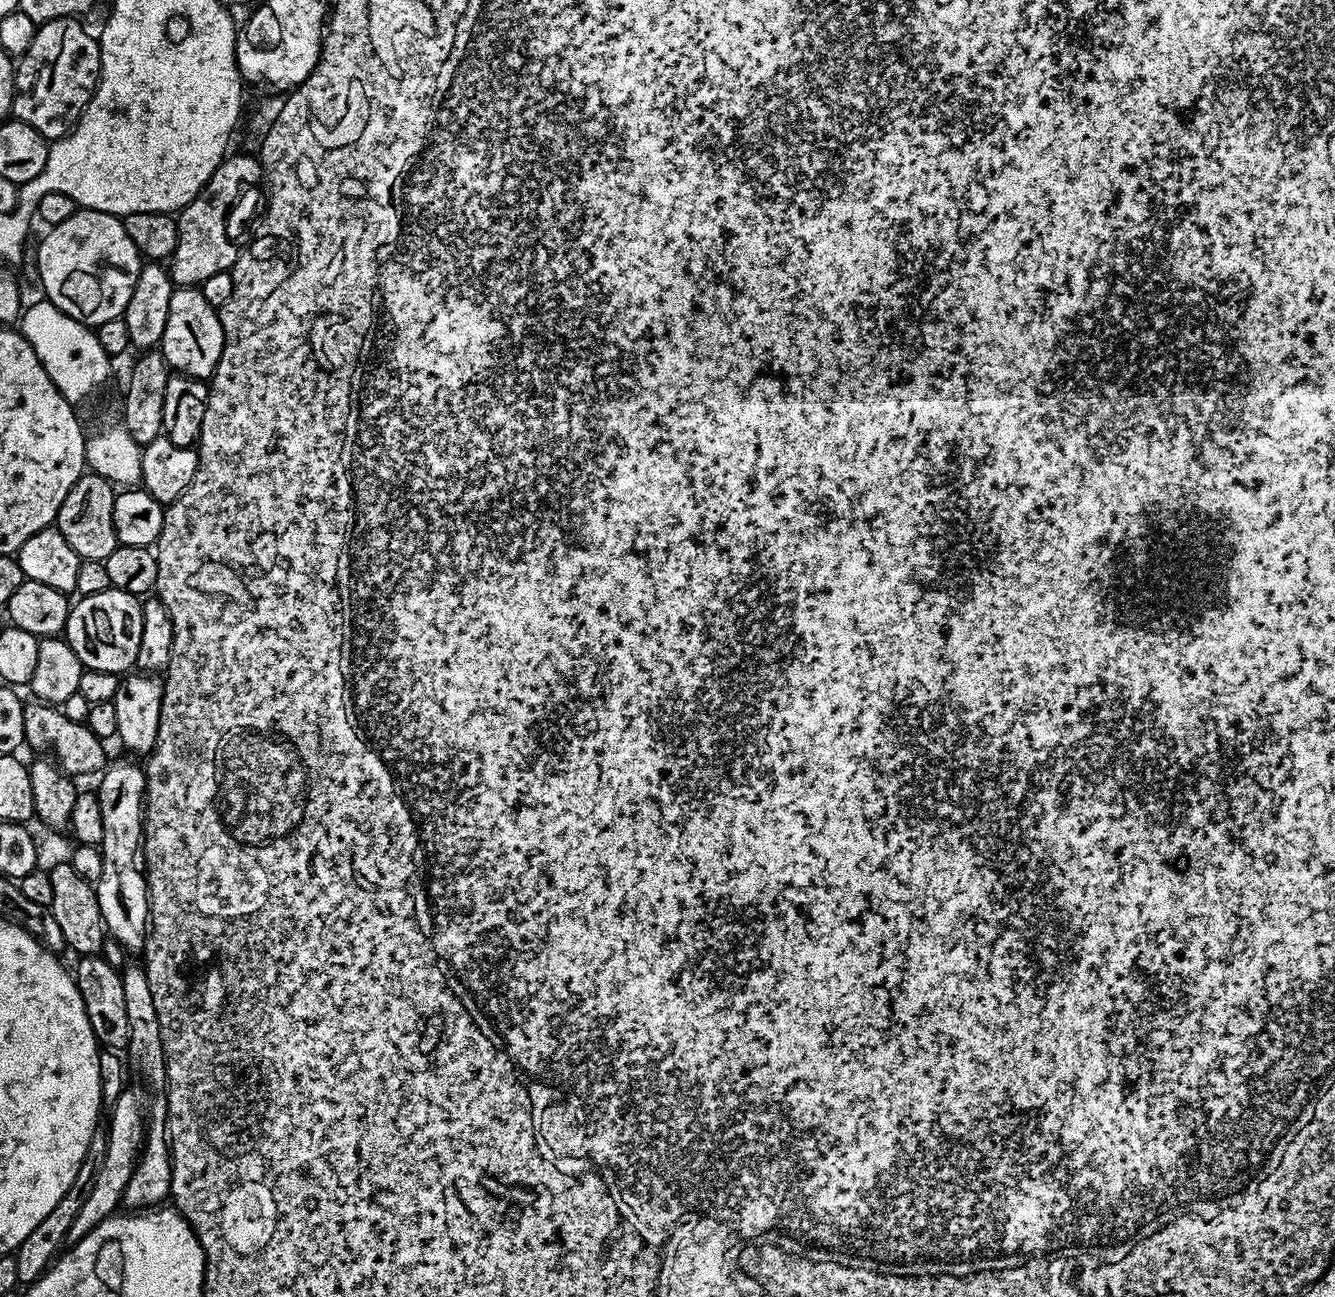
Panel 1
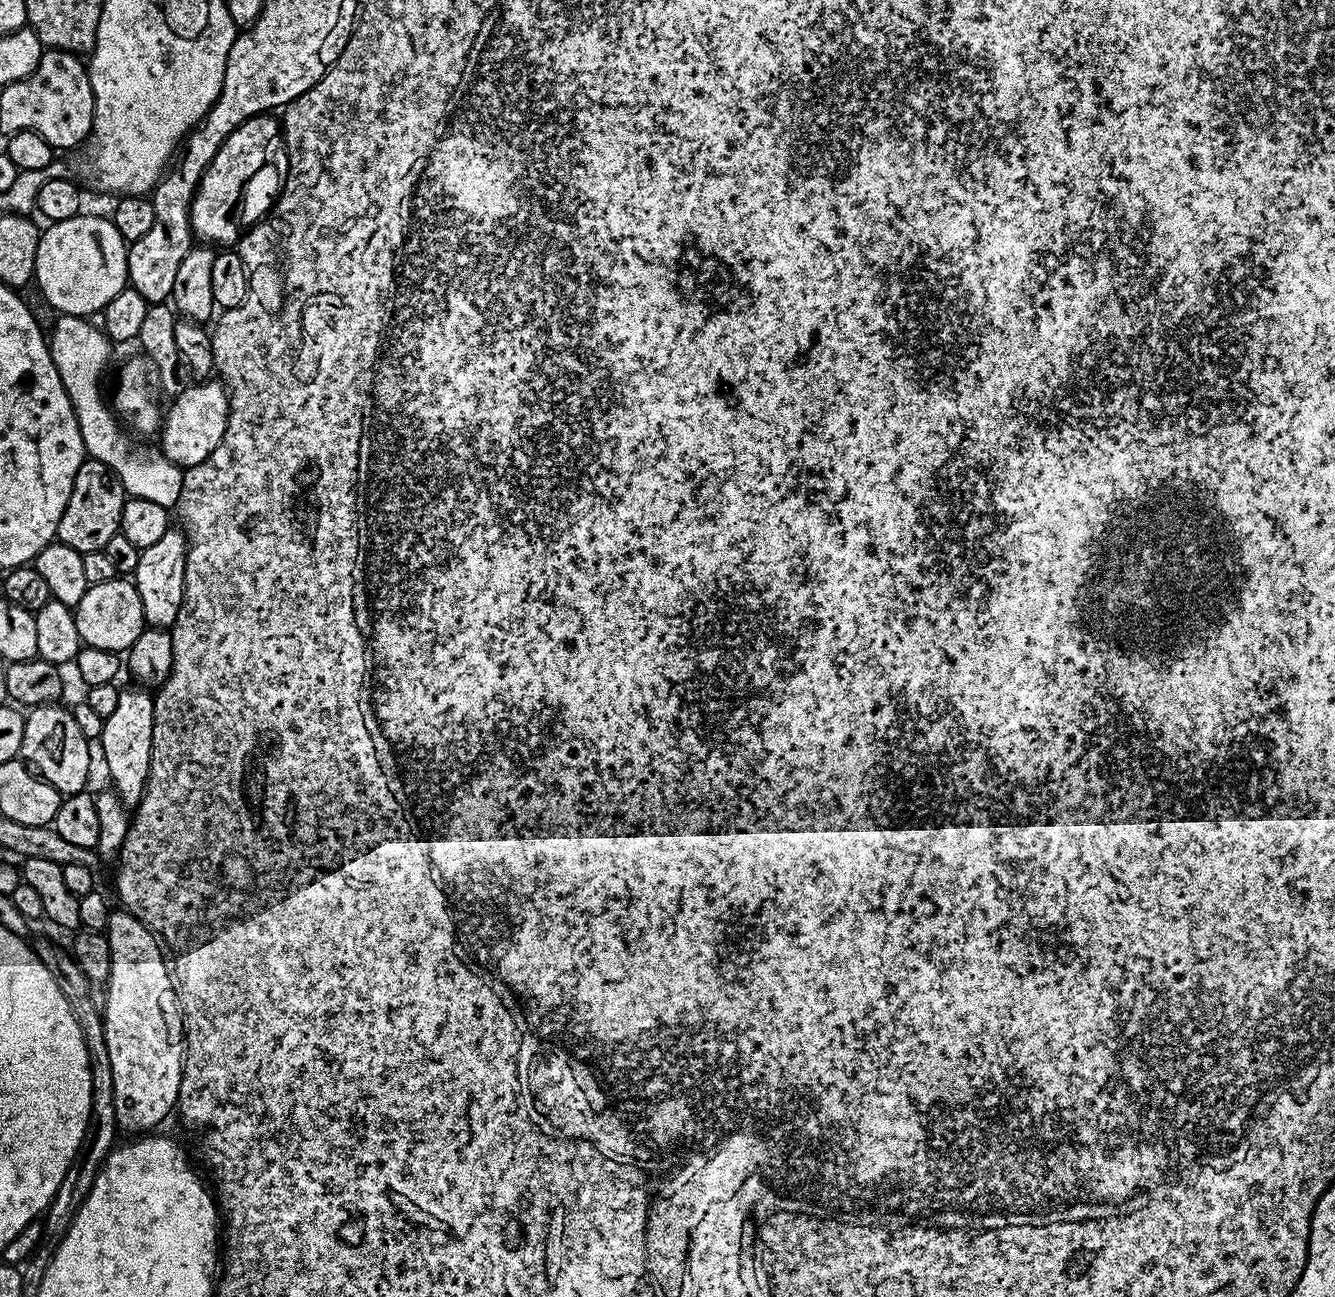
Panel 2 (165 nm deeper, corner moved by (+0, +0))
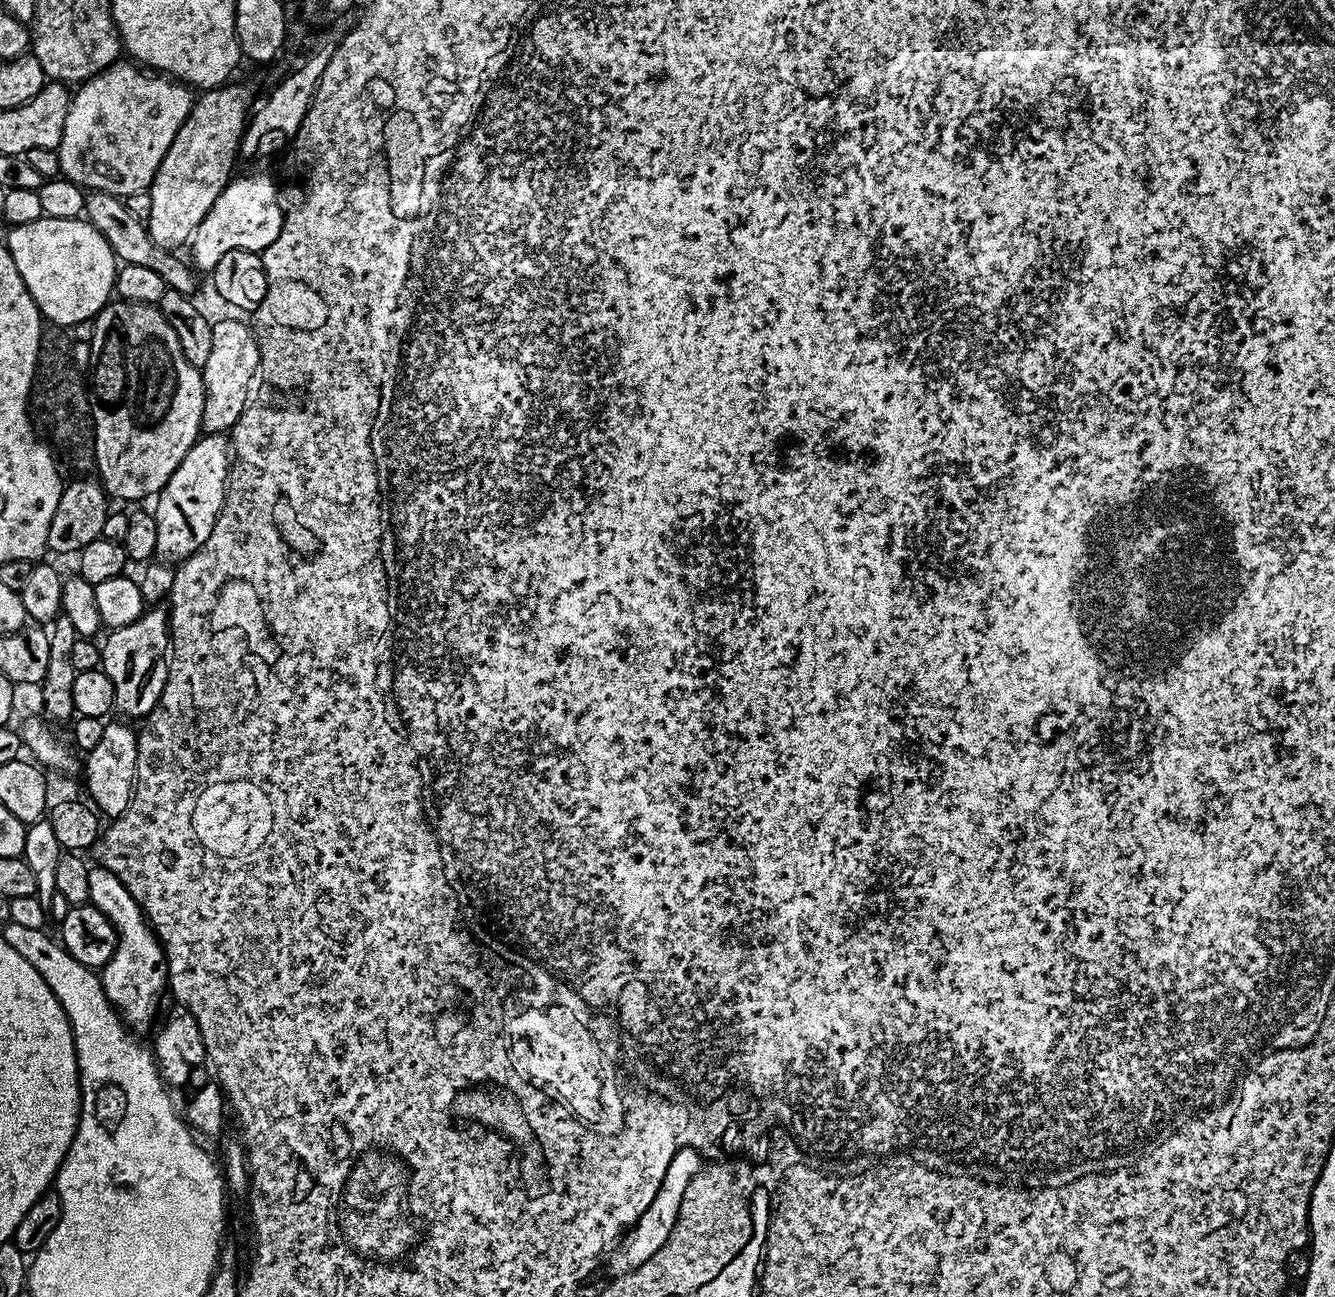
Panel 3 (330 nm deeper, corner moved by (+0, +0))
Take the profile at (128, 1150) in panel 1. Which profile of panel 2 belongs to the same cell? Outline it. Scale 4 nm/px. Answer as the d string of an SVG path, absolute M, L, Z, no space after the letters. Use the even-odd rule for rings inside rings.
M112 910L106 935L110 942L110 974L102 1017L114 1074L116 1126L132 1132L128 1134L148 1134L159 1129L156 1127L177 1111L180 1102L186 1043L184 1014L176 980L170 975L169 961L164 961L165 949L157 933L130 913Z

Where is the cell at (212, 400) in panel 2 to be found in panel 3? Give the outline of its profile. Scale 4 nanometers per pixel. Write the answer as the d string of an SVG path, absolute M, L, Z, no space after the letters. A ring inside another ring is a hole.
M220 320L212 324L212 342L210 354L202 365L204 378L204 413L202 414L202 428L208 434L227 433L238 422L244 413L244 407L250 399L248 383L254 380L260 366L260 348L256 344L256 334L247 323L240 320Z

